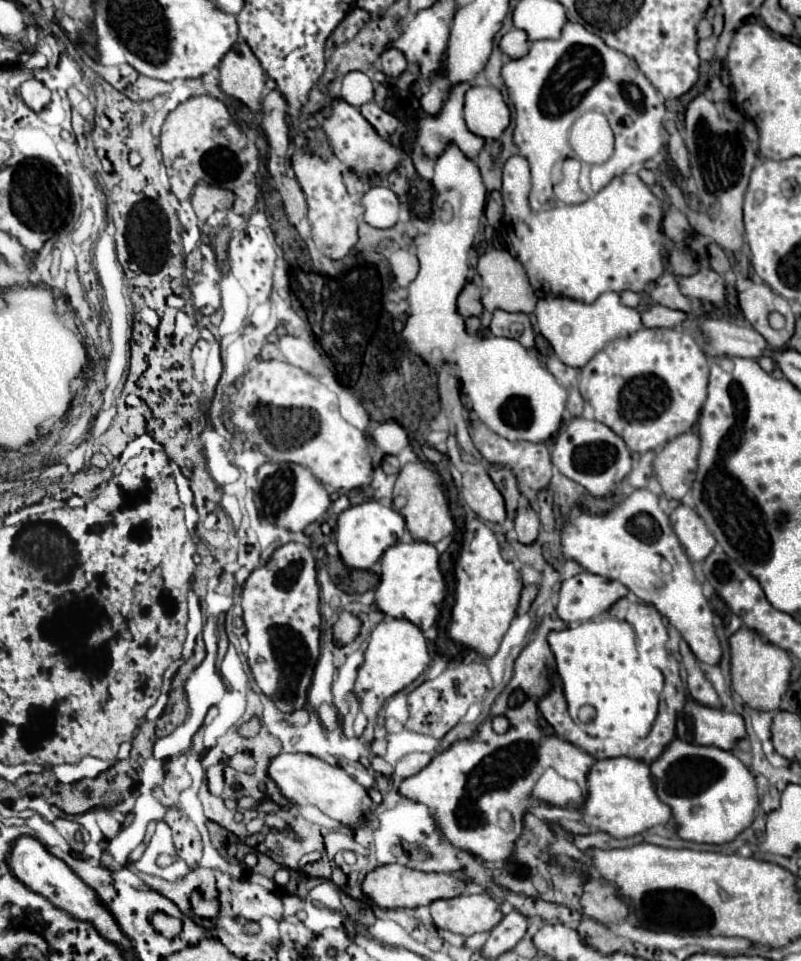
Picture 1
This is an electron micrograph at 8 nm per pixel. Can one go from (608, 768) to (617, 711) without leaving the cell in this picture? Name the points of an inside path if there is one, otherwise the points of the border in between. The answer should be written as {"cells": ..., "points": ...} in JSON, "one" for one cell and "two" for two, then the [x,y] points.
{"cells":"two","points":[[594,760],[600,761],[603,759],[625,756],[632,757],[633,759],[641,759],[641,761],[646,761],[650,764]]}

